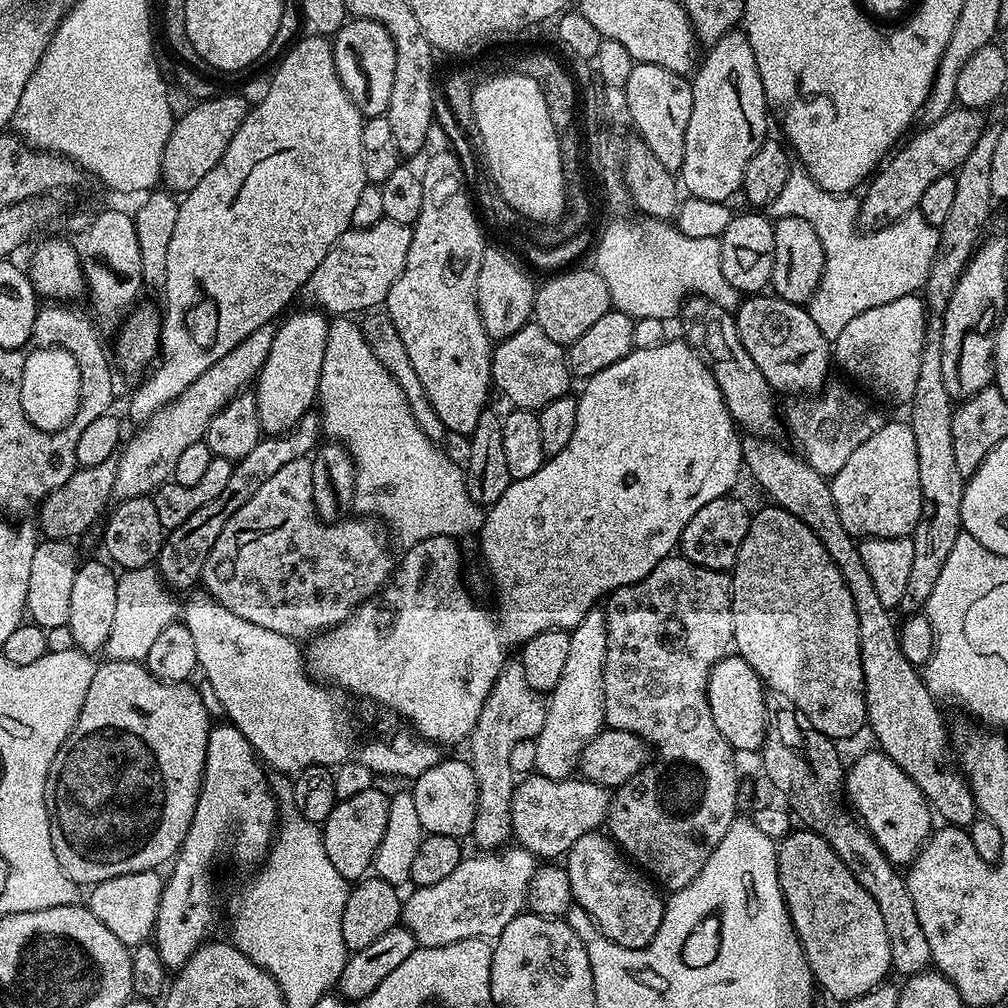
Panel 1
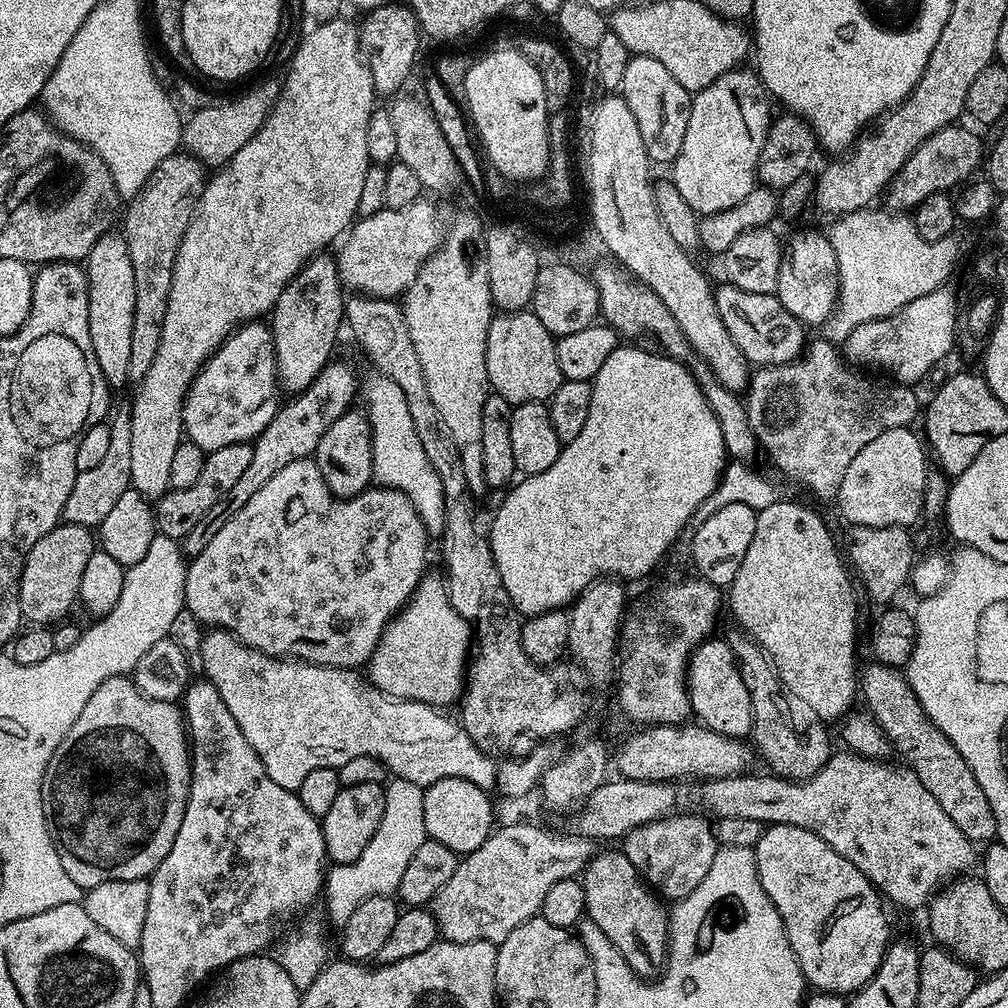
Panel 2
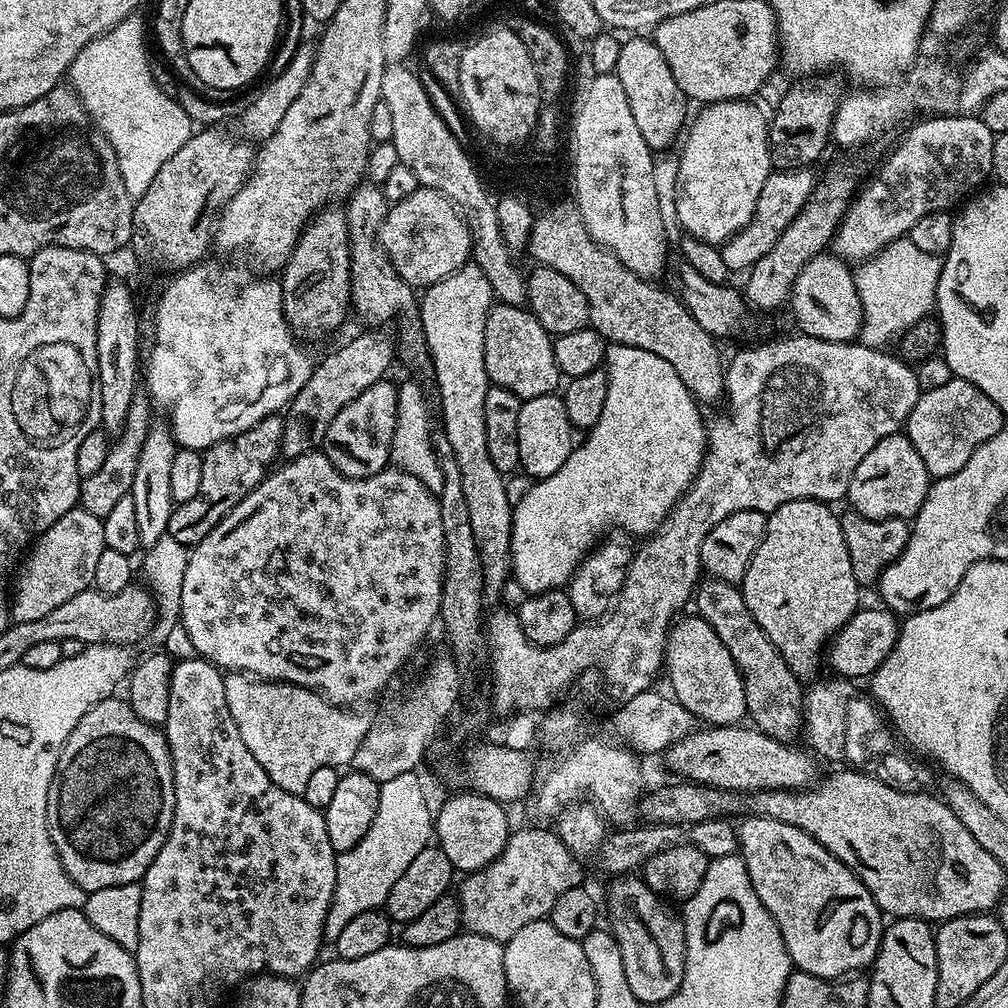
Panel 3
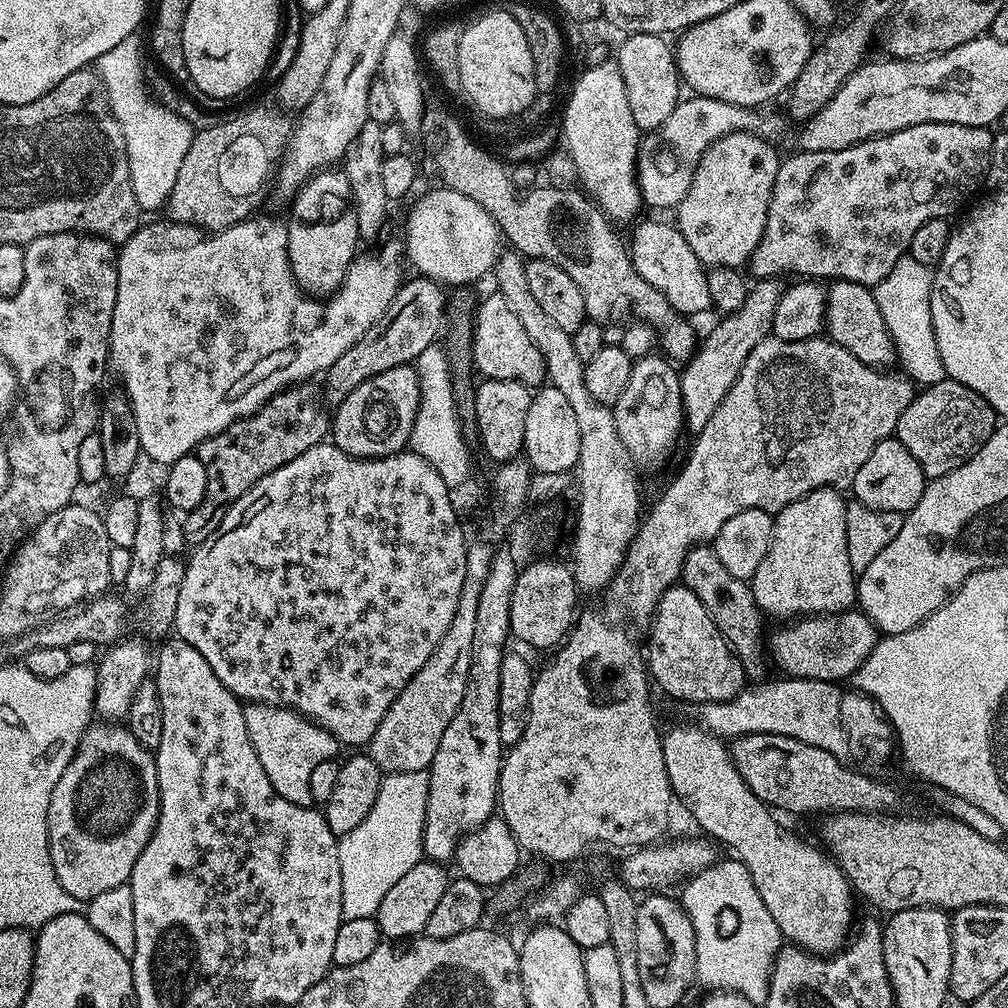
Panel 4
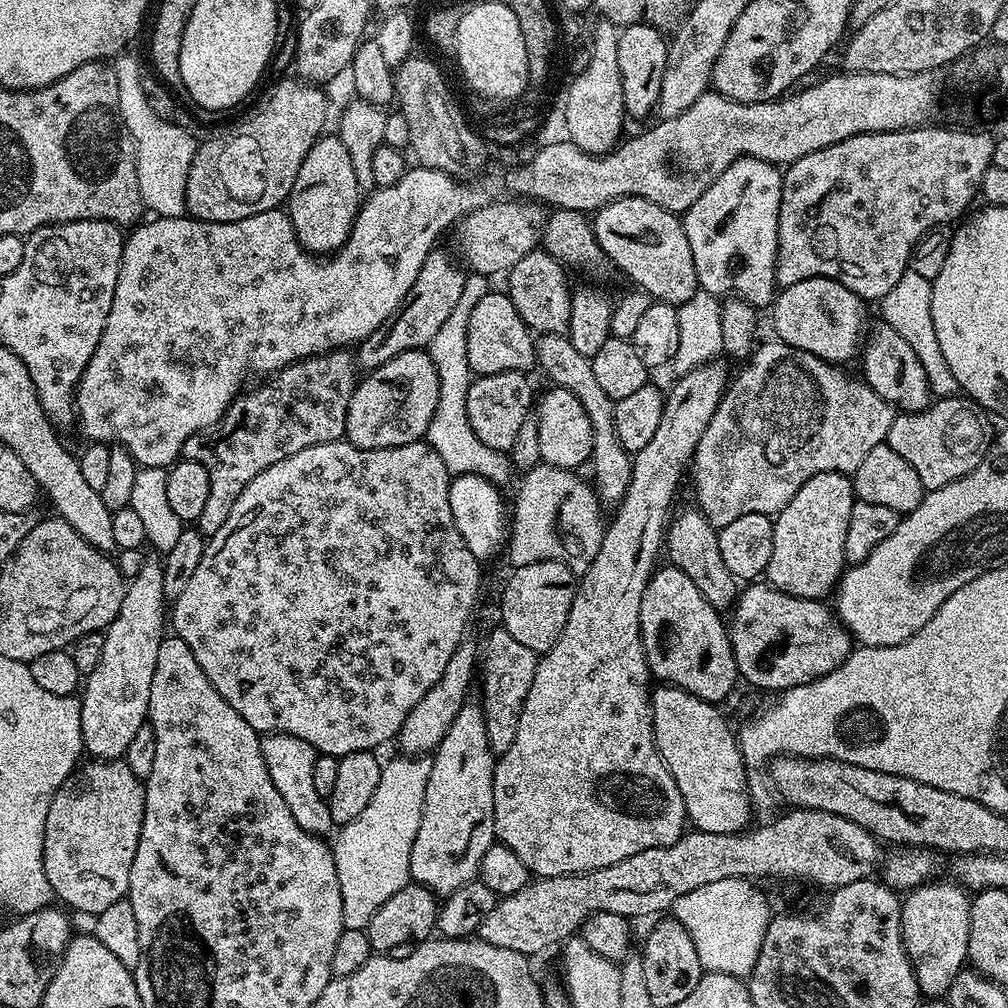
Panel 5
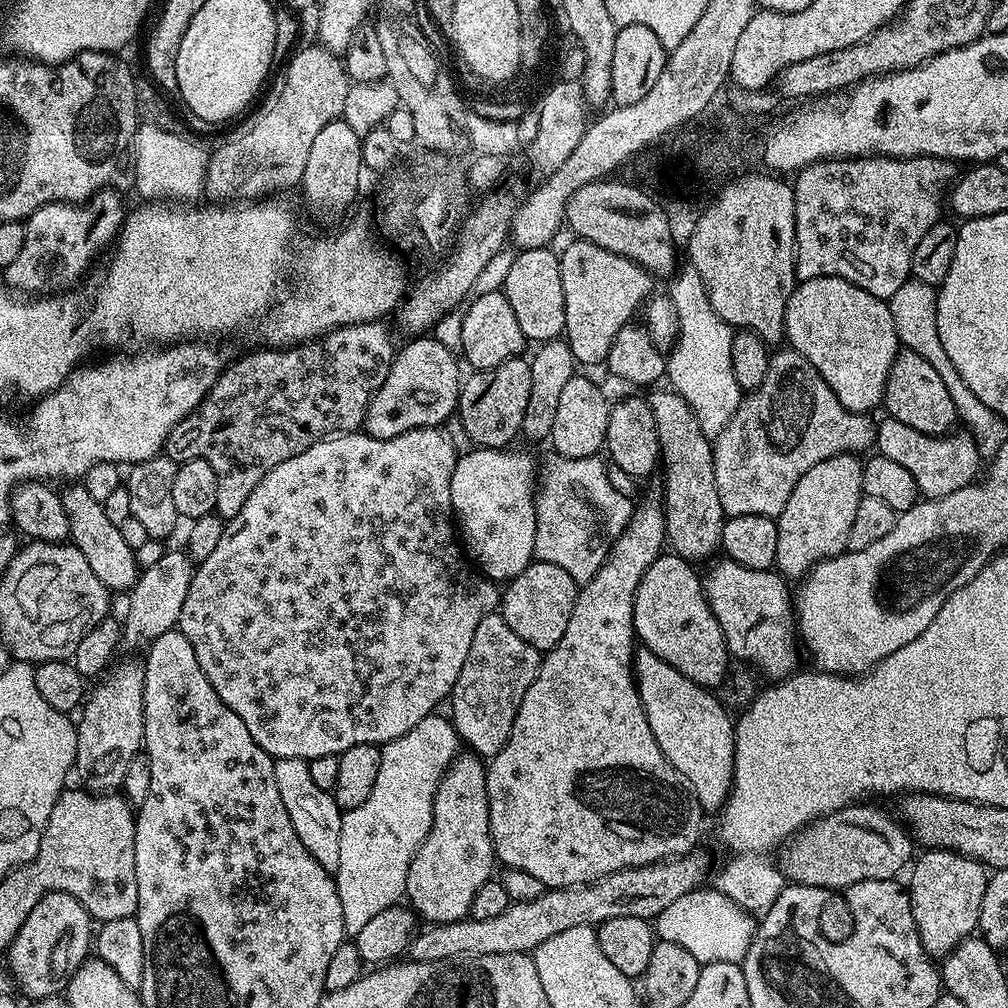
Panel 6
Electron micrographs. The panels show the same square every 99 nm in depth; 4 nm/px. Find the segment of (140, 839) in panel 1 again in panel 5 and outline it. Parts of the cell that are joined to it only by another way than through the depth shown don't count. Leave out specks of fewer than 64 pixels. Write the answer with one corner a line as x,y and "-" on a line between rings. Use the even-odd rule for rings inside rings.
93,759
88,763
92,764
85,768
77,767
68,780
62,782
50,802
44,831
44,869
55,895
59,899
61,896
69,909
89,912
89,917
94,918
102,910
106,910
106,906
114,906
114,902
127,897
130,866
134,862
138,838
142,834
145,781
139,780
123,759

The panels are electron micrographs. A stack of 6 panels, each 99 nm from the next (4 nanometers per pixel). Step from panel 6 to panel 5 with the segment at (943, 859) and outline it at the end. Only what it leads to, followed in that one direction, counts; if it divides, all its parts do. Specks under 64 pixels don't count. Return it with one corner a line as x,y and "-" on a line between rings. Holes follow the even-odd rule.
932,883
919,884
903,897
900,929
904,949
916,971
921,993
928,998
940,998
947,993
954,978
967,963
972,901
969,893
959,883

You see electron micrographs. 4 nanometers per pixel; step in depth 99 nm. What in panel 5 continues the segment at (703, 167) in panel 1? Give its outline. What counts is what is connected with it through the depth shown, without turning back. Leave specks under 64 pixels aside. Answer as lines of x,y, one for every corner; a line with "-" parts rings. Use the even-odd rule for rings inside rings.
739,156
733,164
726,166
726,170
722,174
718,174
718,178
714,178
714,182
702,194
702,198
698,198
698,202
694,202
694,206
690,206
682,213
684,229
686,230
686,242
690,242
690,254
694,254
696,282
703,291
709,292
710,295
717,298
741,296
746,302
757,306
763,306
763,304
768,306
773,303
774,293
778,288
776,282
776,256
780,252
780,207
782,206
783,181
781,169
777,165
766,162
762,158

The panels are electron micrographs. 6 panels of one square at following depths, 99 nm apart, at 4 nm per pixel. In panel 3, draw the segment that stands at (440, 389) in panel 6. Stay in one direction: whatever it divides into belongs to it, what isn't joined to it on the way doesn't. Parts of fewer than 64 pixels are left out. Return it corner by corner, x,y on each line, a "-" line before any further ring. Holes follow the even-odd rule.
385,378
374,382
374,386
366,386
354,402
338,410
334,422
330,422
330,430
326,430
322,445
324,456
330,458
333,466
346,478
370,478
389,467
398,418
398,388
390,381

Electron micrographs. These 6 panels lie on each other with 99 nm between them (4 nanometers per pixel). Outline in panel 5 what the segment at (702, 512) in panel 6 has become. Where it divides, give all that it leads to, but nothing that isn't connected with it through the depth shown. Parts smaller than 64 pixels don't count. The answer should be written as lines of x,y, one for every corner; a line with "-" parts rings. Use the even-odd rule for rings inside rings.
689,506
685,512
678,512
671,517
666,529
667,563
682,570
682,574
694,582
710,606
718,610
731,609
738,595
738,581
730,574
730,570
726,570
726,562
718,550
718,529
695,507

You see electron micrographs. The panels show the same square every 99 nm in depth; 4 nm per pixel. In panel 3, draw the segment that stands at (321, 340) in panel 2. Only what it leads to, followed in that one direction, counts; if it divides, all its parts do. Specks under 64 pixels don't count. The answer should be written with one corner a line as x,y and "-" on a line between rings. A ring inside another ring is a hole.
329,206
308,221
279,277
284,317
292,331
304,342
330,335
347,318
348,312
350,316
352,244
348,241
348,223
344,212
338,209

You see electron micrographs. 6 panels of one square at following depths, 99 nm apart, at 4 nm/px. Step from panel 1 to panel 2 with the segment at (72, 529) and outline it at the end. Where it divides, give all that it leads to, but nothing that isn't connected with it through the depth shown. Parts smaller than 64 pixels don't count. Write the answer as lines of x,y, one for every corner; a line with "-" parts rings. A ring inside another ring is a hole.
124,402
120,412
113,411
107,421
110,430
110,451
102,457
98,466
91,470
77,472
74,490
70,490
70,498
66,498
63,519
69,524
81,524
95,529
110,514
110,510
117,504
118,498
126,494
132,479
130,478
130,424
132,422
132,405

